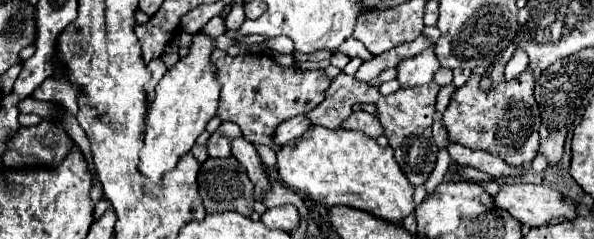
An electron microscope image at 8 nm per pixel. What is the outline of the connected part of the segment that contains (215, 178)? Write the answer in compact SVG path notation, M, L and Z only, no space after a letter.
M230 156L230 158L208 158L200 168L204 168L204 170L198 172L198 192L204 200L204 208L208 214L232 210L232 212L238 212L242 216L250 216L254 212L254 208L252 208L254 186L246 174L246 168L234 156Z

